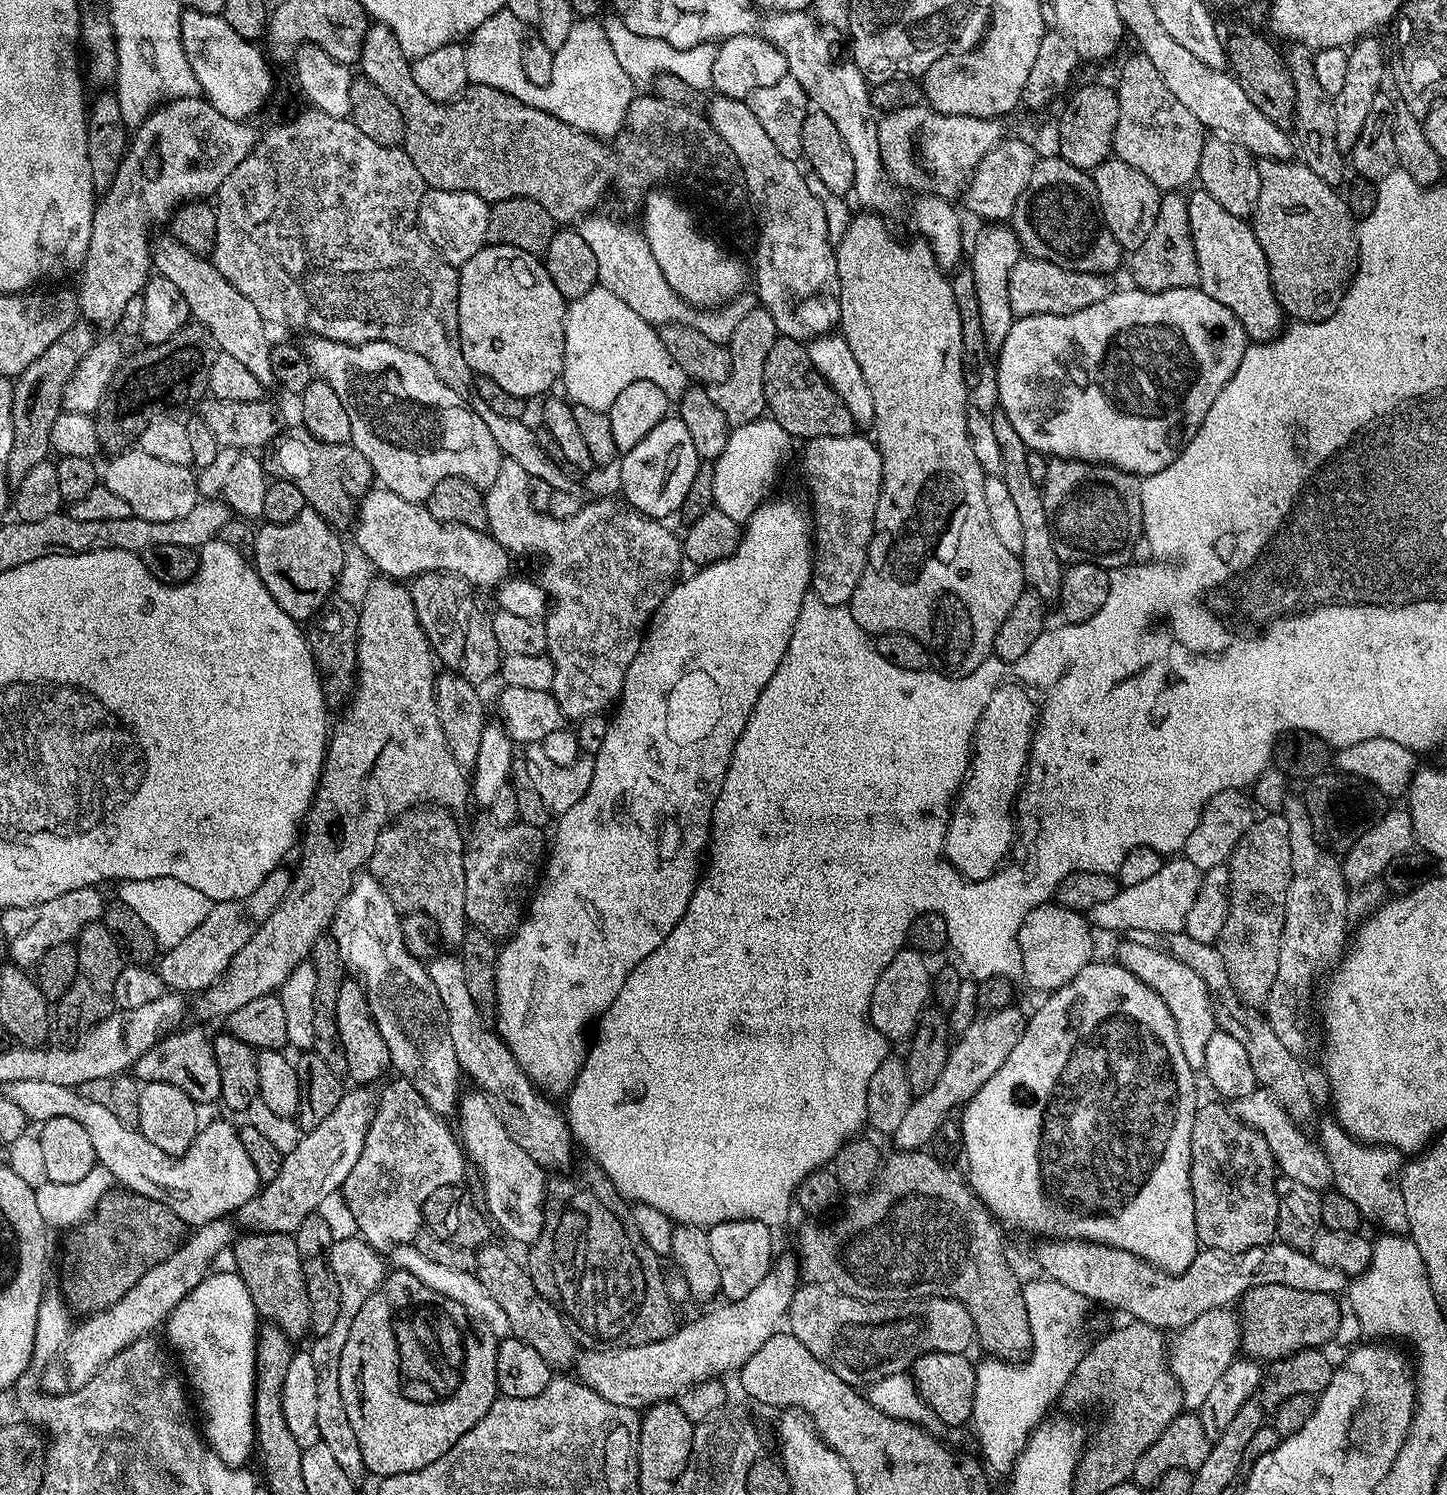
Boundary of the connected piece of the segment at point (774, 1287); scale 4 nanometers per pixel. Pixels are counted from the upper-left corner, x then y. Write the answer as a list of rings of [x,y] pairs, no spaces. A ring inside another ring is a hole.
[[[795,1255],[784,1256],[773,1263],[772,1269],[746,1294],[744,1300],[734,1300],[725,1303],[725,1308],[716,1308],[697,1320],[692,1320],[688,1325],[677,1327],[672,1335],[662,1338],[658,1342],[650,1342],[633,1348],[613,1347],[612,1352],[588,1352],[579,1357],[574,1365],[575,1375],[580,1383],[592,1388],[606,1402],[614,1402],[614,1406],[626,1406],[637,1410],[647,1410],[654,1404],[672,1402],[679,1397],[681,1392],[700,1384],[703,1380],[723,1377],[723,1372],[739,1373],[758,1350],[771,1336],[777,1335],[776,1328],[788,1315],[788,1307],[794,1298],[798,1285],[801,1283],[802,1273]]]

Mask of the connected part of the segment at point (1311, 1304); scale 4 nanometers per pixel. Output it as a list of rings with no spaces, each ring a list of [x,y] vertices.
[[[1285,1284],[1249,1288],[1242,1297],[1241,1349],[1257,1361],[1271,1362],[1307,1348],[1324,1348],[1327,1340],[1340,1328],[1342,1304],[1336,1300],[1339,1299],[1333,1294],[1294,1290],[1294,1286]]]

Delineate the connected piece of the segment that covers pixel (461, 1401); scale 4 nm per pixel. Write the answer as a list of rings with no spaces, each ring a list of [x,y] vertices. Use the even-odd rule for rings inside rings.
[[[392,1270],[385,1275],[384,1280],[362,1302],[362,1310],[347,1325],[348,1337],[342,1346],[342,1362],[338,1366],[338,1386],[342,1386],[342,1406],[346,1406],[346,1414],[350,1418],[350,1427],[358,1437],[358,1446],[362,1450],[362,1462],[369,1473],[373,1472],[376,1478],[406,1474],[414,1470],[422,1470],[422,1466],[430,1466],[430,1462],[438,1462],[446,1450],[462,1438],[482,1418],[486,1418],[486,1410],[498,1399],[498,1385],[496,1383],[496,1367],[498,1366],[498,1350],[496,1349],[498,1337],[488,1329],[485,1324],[474,1322],[468,1311],[458,1302],[450,1302],[450,1298],[442,1298],[442,1294],[434,1294],[430,1286],[422,1286],[414,1274],[406,1274],[399,1270]]]

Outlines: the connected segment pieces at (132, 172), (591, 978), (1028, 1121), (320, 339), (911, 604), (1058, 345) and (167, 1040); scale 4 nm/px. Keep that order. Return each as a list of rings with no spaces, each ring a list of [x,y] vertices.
[[[194,95],[163,101],[159,106],[153,107],[152,113],[134,129],[118,166],[118,174],[114,174],[112,185],[97,199],[96,208],[92,212],[90,246],[84,266],[78,272],[79,315],[87,323],[97,329],[115,329],[119,325],[126,302],[134,295],[143,293],[144,285],[150,279],[153,265],[148,231],[152,224],[167,225],[177,207],[189,200],[215,197],[220,184],[226,182],[226,178],[256,147],[258,132],[252,126],[251,123],[231,120],[218,114],[218,110],[214,110],[214,106],[207,100]]]
[[[769,499],[767,502],[761,504],[760,507],[752,513],[752,517],[749,518],[746,527],[743,529],[740,545],[734,555],[730,558],[726,558],[722,562],[703,565],[699,570],[693,571],[696,573],[694,573],[689,580],[681,579],[670,590],[670,594],[664,599],[662,606],[658,606],[658,610],[653,614],[650,621],[650,627],[644,633],[644,641],[640,644],[640,649],[634,658],[634,662],[630,662],[630,670],[624,679],[624,689],[620,692],[618,707],[615,709],[615,712],[617,711],[616,721],[613,719],[608,725],[606,742],[602,742],[602,750],[598,750],[594,753],[596,765],[594,766],[590,790],[588,790],[583,799],[574,807],[571,807],[570,810],[559,813],[557,820],[560,821],[556,824],[556,837],[554,837],[553,840],[551,837],[550,851],[547,853],[546,863],[542,869],[542,875],[537,883],[536,890],[532,893],[532,898],[528,905],[525,918],[520,924],[519,931],[517,931],[507,943],[509,945],[506,948],[501,947],[499,949],[496,958],[496,1010],[494,1013],[494,1024],[496,1020],[497,1025],[495,1024],[495,1027],[498,1029],[500,1039],[503,1040],[504,1043],[507,1044],[508,1049],[512,1051],[512,1056],[518,1062],[518,1066],[521,1070],[531,1078],[532,1083],[540,1089],[541,1093],[547,1094],[549,1097],[557,1098],[556,1096],[560,1096],[560,1098],[564,1098],[571,1092],[572,1083],[576,1080],[576,1076],[582,1070],[584,1060],[588,1056],[590,1029],[599,1021],[600,1017],[604,1015],[606,1009],[614,1002],[614,998],[618,998],[622,986],[628,981],[629,974],[632,973],[647,956],[654,954],[654,950],[658,946],[662,946],[662,942],[666,942],[666,938],[674,930],[674,926],[678,926],[678,922],[686,914],[686,910],[690,906],[690,898],[694,894],[696,885],[702,875],[702,861],[705,859],[706,849],[710,844],[710,825],[712,823],[712,813],[710,809],[715,806],[718,794],[722,790],[722,782],[726,778],[726,770],[732,761],[732,751],[738,742],[738,738],[742,734],[742,730],[746,726],[746,722],[750,718],[750,714],[754,710],[754,706],[758,702],[758,694],[762,694],[766,682],[770,682],[770,678],[774,678],[774,670],[778,670],[778,662],[782,662],[782,654],[786,654],[786,646],[790,646],[790,638],[794,634],[794,622],[798,622],[798,610],[802,610],[804,597],[809,595],[812,587],[814,525],[810,519],[809,513],[805,511],[805,509],[803,512],[803,510],[792,500],[771,500],[772,499]]]
[[[1090,962],[1086,966],[1082,966],[1082,970],[1078,970],[1078,974],[1074,974],[1074,978],[1070,982],[1066,982],[1066,986],[1051,993],[1045,999],[1048,1001],[1033,1016],[1027,1017],[1022,1038],[1018,1038],[1018,1046],[1014,1046],[1014,1050],[1010,1050],[1010,1058],[1006,1058],[1006,1062],[1002,1062],[1002,1067],[998,1069],[998,1074],[994,1074],[994,1078],[990,1078],[990,1082],[986,1082],[986,1086],[982,1086],[982,1090],[978,1090],[978,1094],[974,1094],[974,1098],[963,1105],[964,1121],[960,1124],[960,1136],[964,1139],[964,1160],[968,1163],[966,1180],[972,1191],[976,1193],[976,1197],[1001,1225],[1007,1226],[1009,1224],[1010,1227],[1021,1228],[1024,1232],[1033,1232],[1034,1235],[1040,1236],[1036,1238],[1063,1238],[1065,1240],[1087,1240],[1090,1244],[1108,1244],[1111,1248],[1126,1250],[1130,1254],[1142,1258],[1146,1263],[1153,1264],[1156,1268],[1163,1268],[1164,1271],[1175,1274],[1186,1270],[1186,1266],[1190,1266],[1190,1262],[1194,1262],[1198,1251],[1196,1227],[1194,1226],[1194,1194],[1190,1186],[1190,1134],[1194,1130],[1194,1118],[1198,1107],[1198,1099],[1196,1100],[1198,1076],[1193,1072],[1190,1062],[1186,1062],[1186,1054],[1182,1054],[1182,1042],[1178,1038],[1176,1023],[1166,1006],[1166,1002],[1162,1002],[1160,995],[1154,990],[1150,990],[1150,986],[1146,986],[1146,982],[1142,982],[1137,976],[1130,974],[1130,970],[1123,968],[1119,962],[1096,963]]]
[[[312,336],[309,341],[306,353],[315,375],[334,386],[334,394],[342,398],[342,406],[346,406],[346,414],[350,414],[351,444],[370,462],[379,487],[398,494],[398,498],[406,498],[406,502],[424,504],[434,494],[438,482],[451,476],[468,480],[481,490],[487,490],[494,478],[498,478],[502,453],[498,442],[494,442],[494,434],[490,434],[490,426],[476,416],[465,397],[450,390],[450,386],[438,378],[426,358],[381,340],[343,344],[324,336]]]
[[[856,214],[846,229],[840,244],[835,245],[836,265],[840,279],[840,322],[839,335],[844,337],[850,351],[858,361],[858,366],[866,378],[866,386],[870,386],[870,395],[874,398],[874,439],[876,448],[882,454],[882,490],[878,498],[878,510],[874,514],[874,535],[868,547],[868,561],[862,570],[862,578],[858,578],[858,586],[854,586],[852,599],[847,607],[858,622],[862,631],[875,638],[887,632],[910,634],[922,646],[927,648],[933,657],[940,659],[940,665],[947,673],[958,677],[968,676],[976,672],[982,665],[989,663],[993,655],[994,638],[998,634],[998,626],[1006,622],[1006,614],[1014,610],[1014,602],[1026,590],[1022,566],[1017,553],[1006,550],[1006,545],[994,534],[994,526],[990,523],[990,514],[986,511],[986,490],[984,489],[985,474],[982,466],[978,466],[978,458],[974,458],[974,449],[970,447],[970,434],[966,432],[966,414],[970,407],[968,388],[970,381],[964,376],[964,359],[962,358],[962,318],[958,318],[958,302],[954,302],[954,290],[951,279],[945,269],[936,261],[932,247],[923,238],[915,238],[909,244],[903,244],[890,229],[887,228],[885,217],[875,214]]]
[[[1135,286],[1127,287],[1121,292],[1109,291],[1102,302],[1094,302],[1094,306],[1086,306],[1086,310],[1078,310],[1074,314],[1038,314],[1013,319],[1010,334],[1006,334],[1006,342],[1002,342],[998,350],[996,392],[1000,395],[999,407],[1010,418],[1014,430],[1018,430],[1018,438],[1022,438],[1029,450],[1042,452],[1049,458],[1107,464],[1143,478],[1158,474],[1158,470],[1166,470],[1166,466],[1180,457],[1180,451],[1192,441],[1194,434],[1198,434],[1206,418],[1206,410],[1214,406],[1214,398],[1222,394],[1222,386],[1234,378],[1234,370],[1238,370],[1238,362],[1242,362],[1242,354],[1246,354],[1250,341],[1242,322],[1238,322],[1238,318],[1234,318],[1234,314],[1222,306],[1222,302],[1214,302],[1214,298],[1210,298],[1210,294],[1198,286],[1165,292],[1144,292]]]
[[[200,1028],[172,1030],[159,1040],[134,1065],[137,1081],[148,1083],[169,1083],[176,1086],[193,1100],[197,1106],[217,1103],[222,1090],[222,1074],[219,1073],[218,1058],[214,1056],[213,1037]]]

